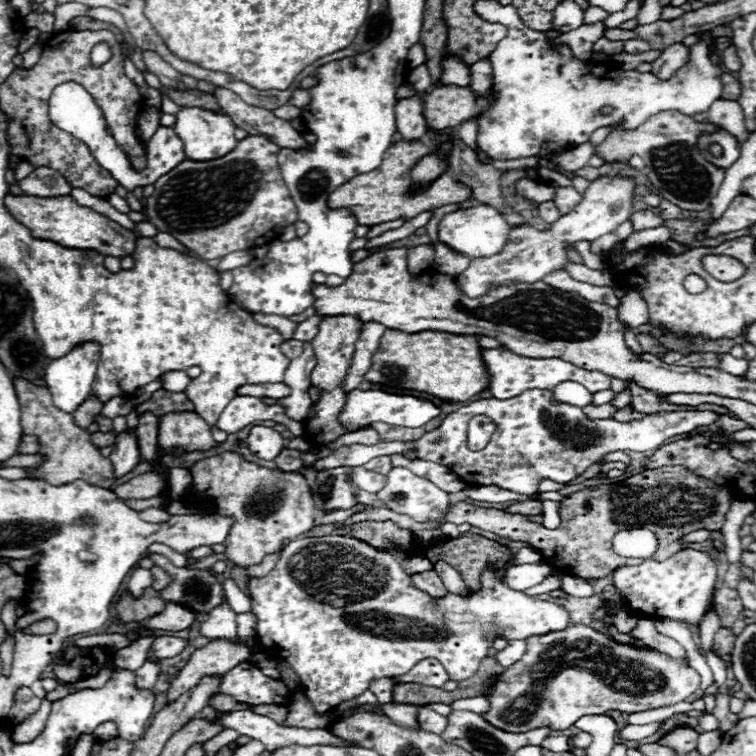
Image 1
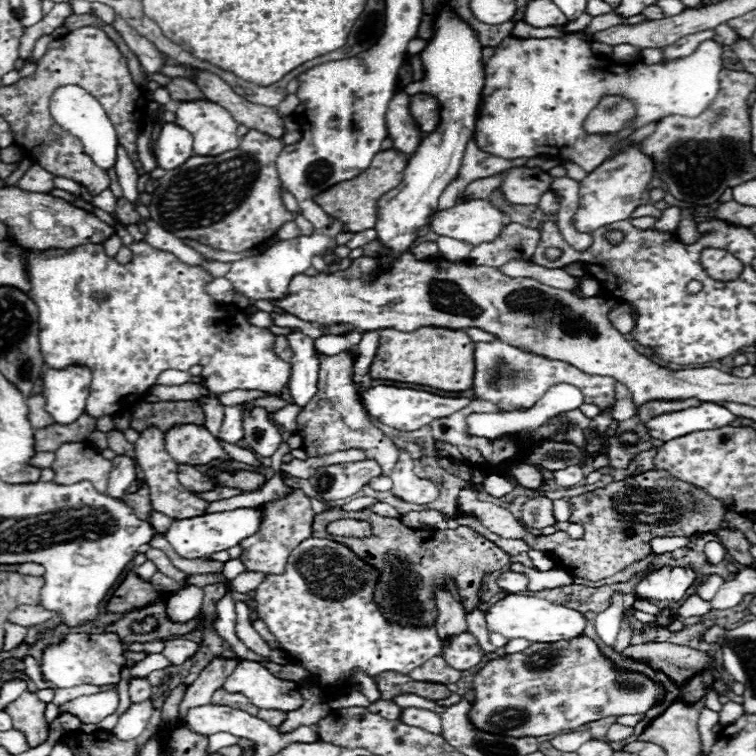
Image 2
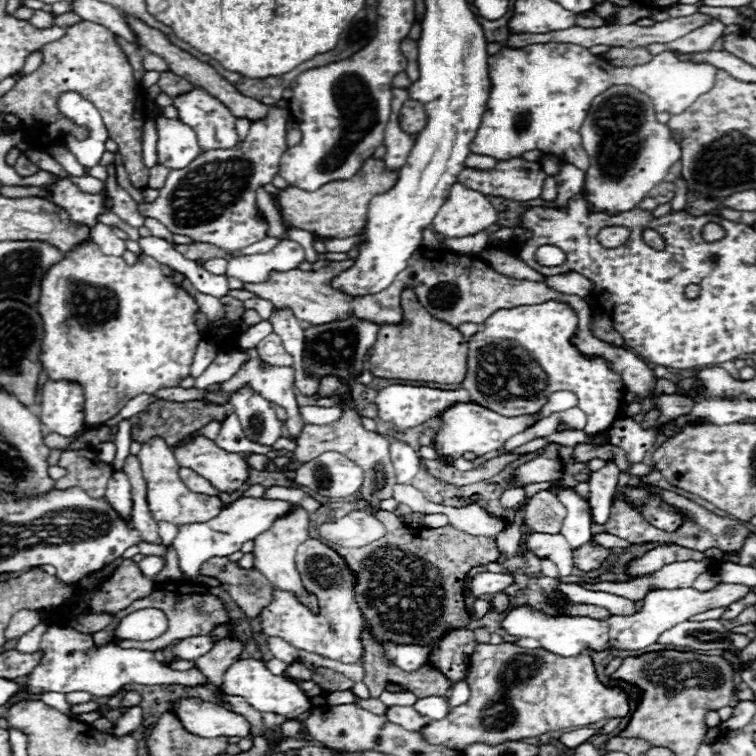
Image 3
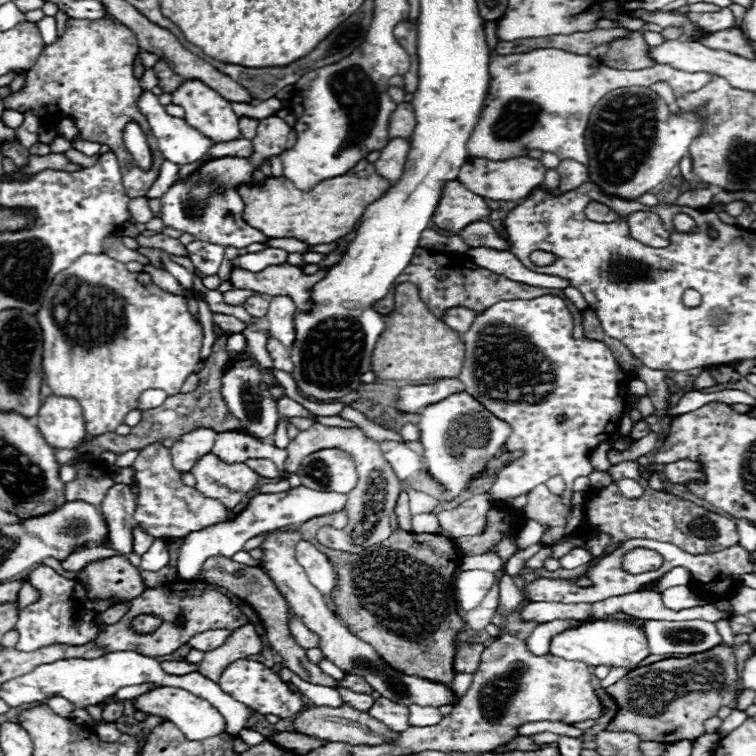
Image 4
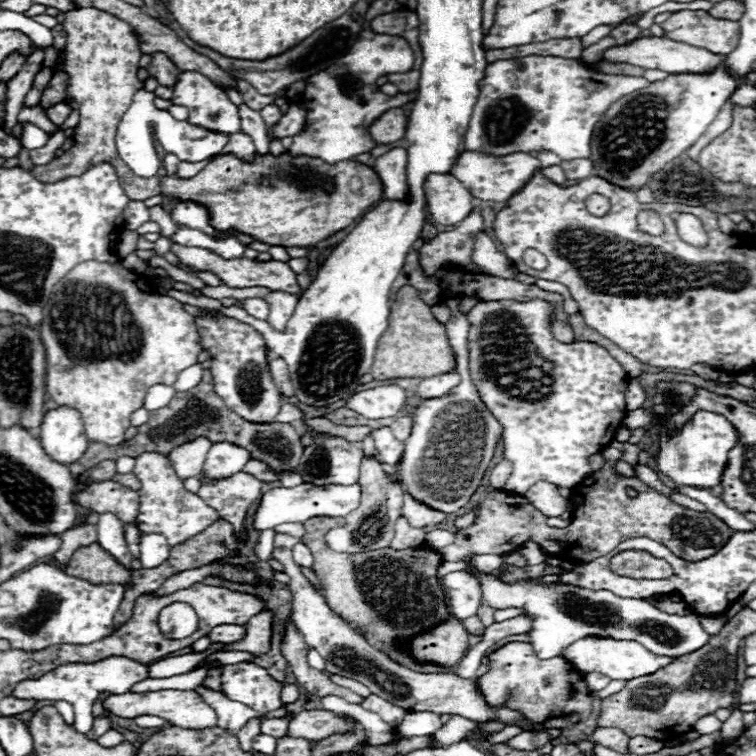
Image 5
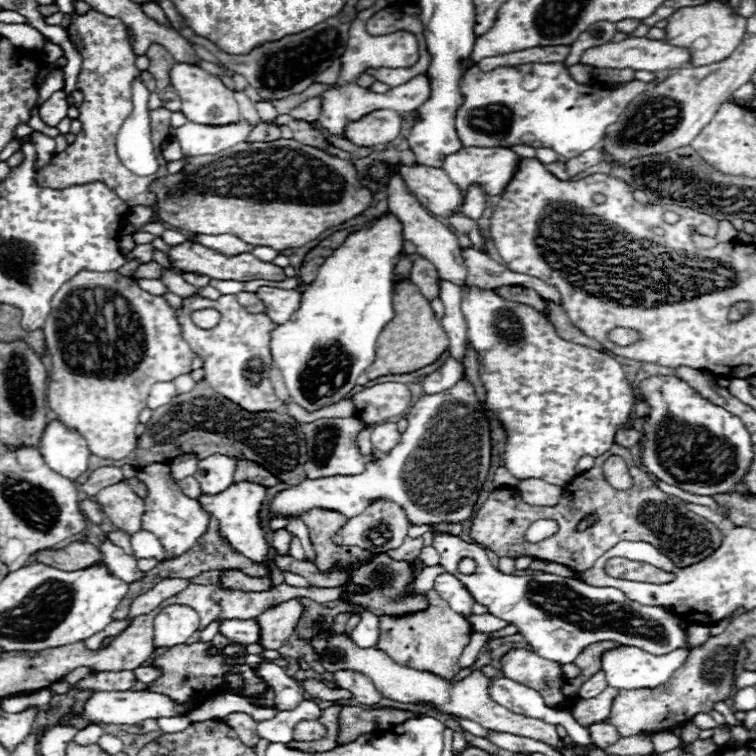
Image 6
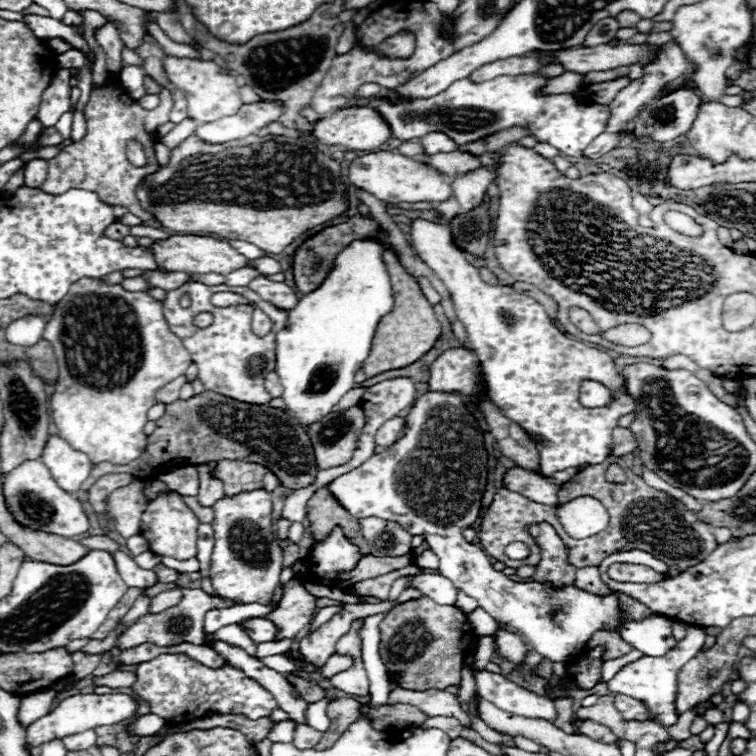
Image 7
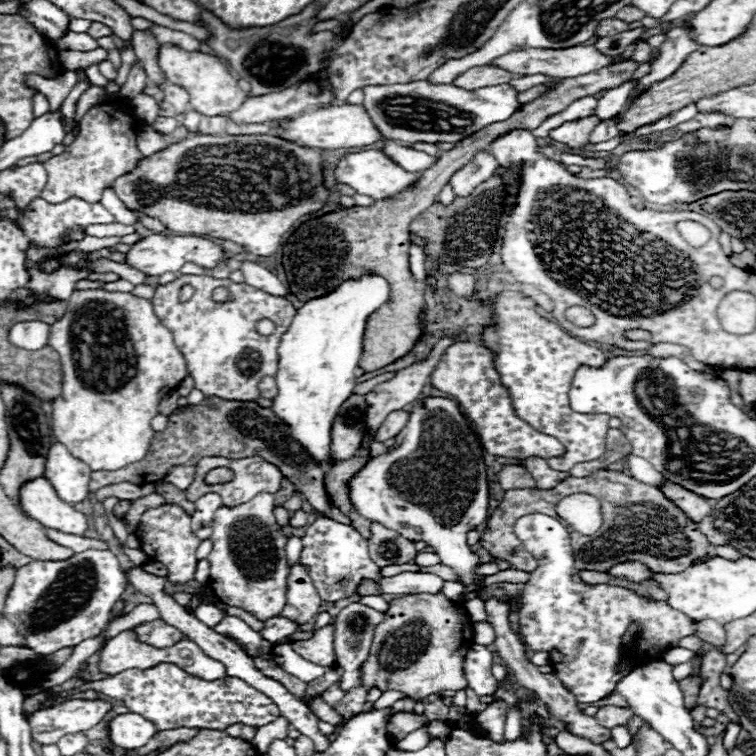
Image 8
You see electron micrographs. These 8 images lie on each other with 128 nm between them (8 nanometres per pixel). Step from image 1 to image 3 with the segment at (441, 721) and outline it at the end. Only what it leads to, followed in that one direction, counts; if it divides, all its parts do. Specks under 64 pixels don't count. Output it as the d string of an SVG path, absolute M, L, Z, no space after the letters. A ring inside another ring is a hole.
M390 706L386 712L386 718L390 722L404 726L406 730L422 730L430 722L430 718L420 716L412 706Z

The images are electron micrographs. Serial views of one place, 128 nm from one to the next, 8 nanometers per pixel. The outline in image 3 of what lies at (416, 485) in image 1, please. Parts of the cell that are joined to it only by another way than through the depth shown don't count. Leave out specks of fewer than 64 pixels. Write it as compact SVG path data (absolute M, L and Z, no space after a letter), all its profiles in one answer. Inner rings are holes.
M392 442L390 454L392 454L392 464L396 470L398 484L410 484L410 480L416 476L420 468L420 458L416 456L416 450L410 448L408 444Z

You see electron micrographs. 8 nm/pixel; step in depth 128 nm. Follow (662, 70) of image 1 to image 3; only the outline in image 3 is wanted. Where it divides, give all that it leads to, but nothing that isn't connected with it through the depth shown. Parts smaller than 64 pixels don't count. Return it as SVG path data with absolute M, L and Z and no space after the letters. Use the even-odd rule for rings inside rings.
M710 22L708 26L702 26L700 30L694 30L692 34L686 34L684 38L678 38L676 42L668 44L668 50L678 54L694 54L694 52L710 50L716 38L722 36L724 28L726 26L722 22Z

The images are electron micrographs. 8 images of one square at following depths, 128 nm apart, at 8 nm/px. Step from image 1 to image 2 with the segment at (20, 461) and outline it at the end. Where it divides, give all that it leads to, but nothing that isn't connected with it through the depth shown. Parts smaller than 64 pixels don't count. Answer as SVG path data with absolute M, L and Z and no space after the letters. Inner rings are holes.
M36 452L34 458L30 460L30 464L36 466L36 468L40 468L40 470L50 468L52 462L54 462L54 452Z

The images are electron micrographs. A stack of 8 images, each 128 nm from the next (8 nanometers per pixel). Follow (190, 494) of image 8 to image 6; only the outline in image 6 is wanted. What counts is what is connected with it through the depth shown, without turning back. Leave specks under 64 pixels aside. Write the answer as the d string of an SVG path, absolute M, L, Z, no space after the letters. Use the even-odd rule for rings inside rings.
M240 460L236 466L236 480L234 482L256 482L262 486L276 486L280 480L274 474L268 474L268 470L264 470L262 466L256 466L256 462L248 462L248 460Z

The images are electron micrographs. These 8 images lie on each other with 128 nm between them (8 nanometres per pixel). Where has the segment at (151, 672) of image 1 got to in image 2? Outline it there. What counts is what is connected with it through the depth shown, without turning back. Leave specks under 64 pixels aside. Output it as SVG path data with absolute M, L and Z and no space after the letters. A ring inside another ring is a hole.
M132 678L130 680L130 700L132 702L142 702L150 696L152 696L152 688L146 678Z

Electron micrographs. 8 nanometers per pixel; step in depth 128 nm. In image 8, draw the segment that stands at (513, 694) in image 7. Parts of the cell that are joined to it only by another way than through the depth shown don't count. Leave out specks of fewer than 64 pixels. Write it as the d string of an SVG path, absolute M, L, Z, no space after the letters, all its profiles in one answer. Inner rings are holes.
M474 644L464 660L464 674L468 678L468 686L478 696L494 696L498 690L498 680L492 676L490 666L492 666L492 652L484 646Z

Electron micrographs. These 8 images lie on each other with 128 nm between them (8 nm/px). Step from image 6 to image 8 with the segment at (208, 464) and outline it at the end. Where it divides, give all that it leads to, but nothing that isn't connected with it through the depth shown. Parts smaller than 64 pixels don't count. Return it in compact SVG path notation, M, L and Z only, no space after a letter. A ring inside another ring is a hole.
M216 492L204 494L196 500L196 512L192 514L192 530L200 540L206 540L212 536L212 518L214 512L222 506L222 500Z

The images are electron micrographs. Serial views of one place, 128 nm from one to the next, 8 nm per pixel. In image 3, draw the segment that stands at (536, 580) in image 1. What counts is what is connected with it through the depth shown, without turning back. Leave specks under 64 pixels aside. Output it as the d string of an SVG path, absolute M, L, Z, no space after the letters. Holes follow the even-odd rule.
M482 572L476 574L470 584L468 584L468 592L472 596L480 596L480 594L494 594L500 590L506 590L508 586L514 584L514 578L510 574L494 574L494 572Z

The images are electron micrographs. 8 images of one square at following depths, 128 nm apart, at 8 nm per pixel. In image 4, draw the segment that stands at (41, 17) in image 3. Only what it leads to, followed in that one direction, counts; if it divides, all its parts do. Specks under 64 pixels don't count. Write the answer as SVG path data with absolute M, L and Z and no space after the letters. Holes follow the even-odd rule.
M44 16L40 22L36 22L36 26L40 28L40 32L42 32L42 36L44 36L44 42L46 42L46 44L52 44L52 42L58 38L54 16Z

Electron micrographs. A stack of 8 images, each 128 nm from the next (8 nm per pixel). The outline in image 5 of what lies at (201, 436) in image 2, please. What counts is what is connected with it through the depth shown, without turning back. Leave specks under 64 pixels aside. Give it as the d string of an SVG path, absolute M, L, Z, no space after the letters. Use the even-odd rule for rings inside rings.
M246 472L232 474L224 480L210 480L200 474L200 482L202 486L198 490L198 496L204 498L208 506L218 510L220 518L230 522L234 526L234 532L240 536L248 506L262 496L262 482Z

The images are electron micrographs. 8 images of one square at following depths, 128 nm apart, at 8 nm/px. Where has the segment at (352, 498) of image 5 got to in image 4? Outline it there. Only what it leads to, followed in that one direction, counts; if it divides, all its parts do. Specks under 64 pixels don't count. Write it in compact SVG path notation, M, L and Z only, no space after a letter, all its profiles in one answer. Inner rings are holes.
M304 486L292 488L288 492L280 494L256 494L250 498L246 508L238 512L234 518L228 518L226 522L218 522L212 526L206 526L204 530L196 530L188 536L184 536L184 544L178 554L178 578L182 580L194 580L202 564L212 558L212 556L222 556L222 558L232 558L236 552L244 548L244 542L266 534L270 530L290 526L290 524L302 524L314 516L324 516L330 512L338 512L346 506L346 494L320 494L320 490L308 490Z

